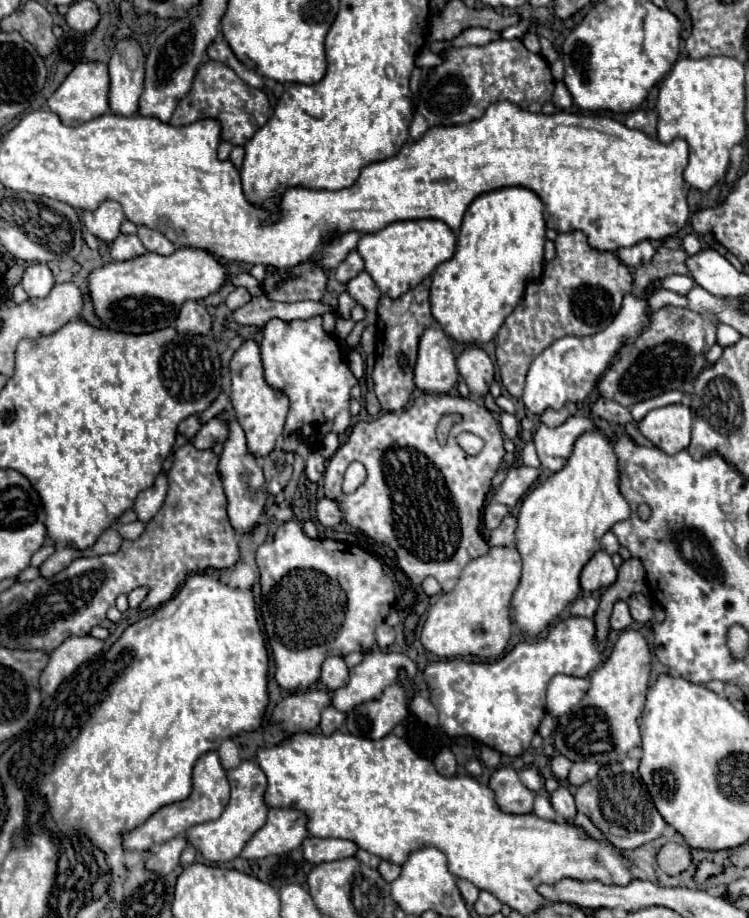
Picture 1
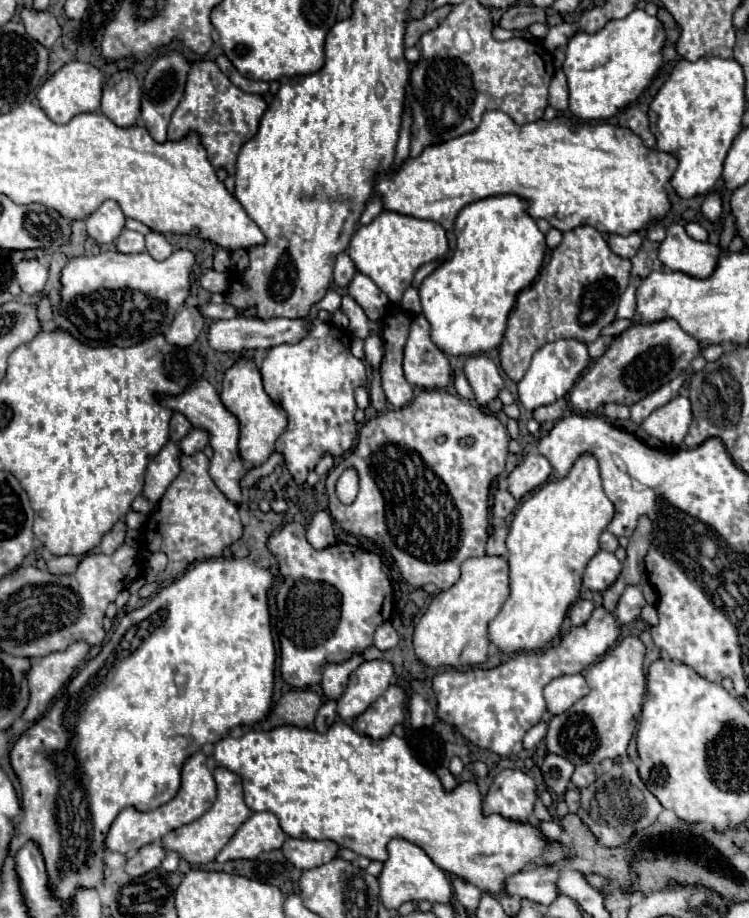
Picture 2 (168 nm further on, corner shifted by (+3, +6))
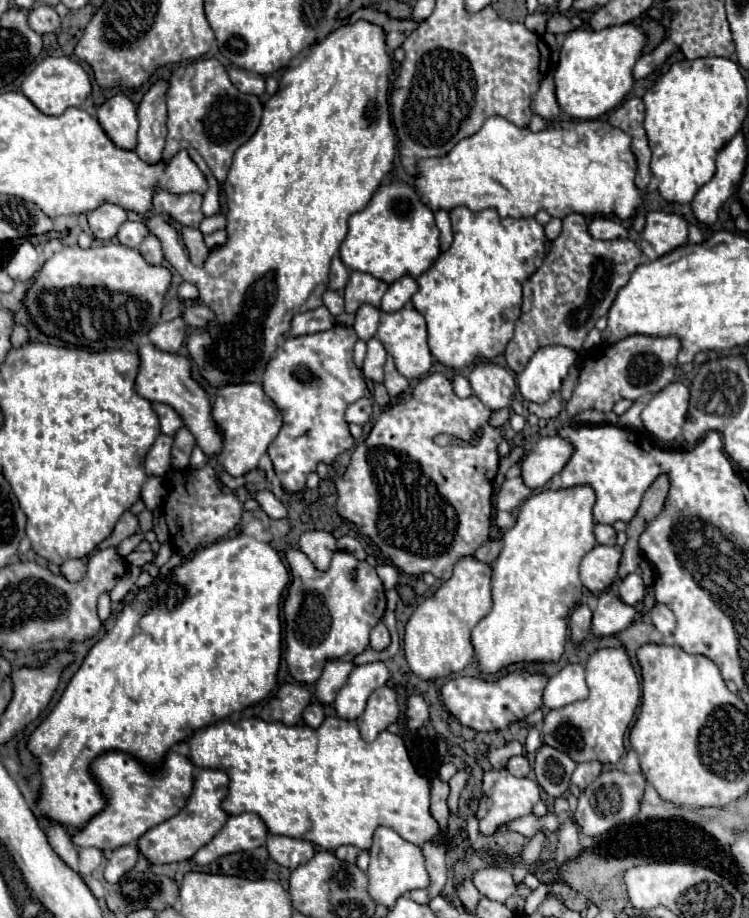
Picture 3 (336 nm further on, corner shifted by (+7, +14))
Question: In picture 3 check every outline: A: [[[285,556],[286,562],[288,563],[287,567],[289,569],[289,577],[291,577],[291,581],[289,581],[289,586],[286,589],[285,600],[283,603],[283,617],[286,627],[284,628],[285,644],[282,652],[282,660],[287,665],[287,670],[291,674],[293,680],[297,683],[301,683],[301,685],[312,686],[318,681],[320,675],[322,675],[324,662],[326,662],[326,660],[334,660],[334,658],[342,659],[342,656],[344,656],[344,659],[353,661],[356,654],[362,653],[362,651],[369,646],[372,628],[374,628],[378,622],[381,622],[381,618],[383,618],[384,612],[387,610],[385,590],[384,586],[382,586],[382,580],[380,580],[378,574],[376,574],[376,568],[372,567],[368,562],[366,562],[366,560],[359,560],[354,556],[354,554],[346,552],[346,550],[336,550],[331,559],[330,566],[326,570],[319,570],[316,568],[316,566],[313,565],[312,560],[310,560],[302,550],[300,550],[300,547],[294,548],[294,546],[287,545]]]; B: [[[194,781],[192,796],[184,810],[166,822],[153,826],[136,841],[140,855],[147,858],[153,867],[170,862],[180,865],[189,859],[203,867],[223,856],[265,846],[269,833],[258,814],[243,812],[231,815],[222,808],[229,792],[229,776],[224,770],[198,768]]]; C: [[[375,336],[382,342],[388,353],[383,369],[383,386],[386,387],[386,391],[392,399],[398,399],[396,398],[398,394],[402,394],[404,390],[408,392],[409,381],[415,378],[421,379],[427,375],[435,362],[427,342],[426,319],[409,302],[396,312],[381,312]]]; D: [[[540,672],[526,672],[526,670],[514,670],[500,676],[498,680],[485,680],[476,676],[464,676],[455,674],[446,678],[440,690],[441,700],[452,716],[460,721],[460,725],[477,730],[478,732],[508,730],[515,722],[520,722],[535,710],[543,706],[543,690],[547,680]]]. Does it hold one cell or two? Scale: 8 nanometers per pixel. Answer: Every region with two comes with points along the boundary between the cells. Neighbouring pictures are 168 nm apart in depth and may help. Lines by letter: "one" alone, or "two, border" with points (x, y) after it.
A: one
B: two, border (230, 814), (221, 828), (193, 854), (193, 858)
C: two, border (388, 354), (392, 357), (395, 367), (408, 381)
D: one

